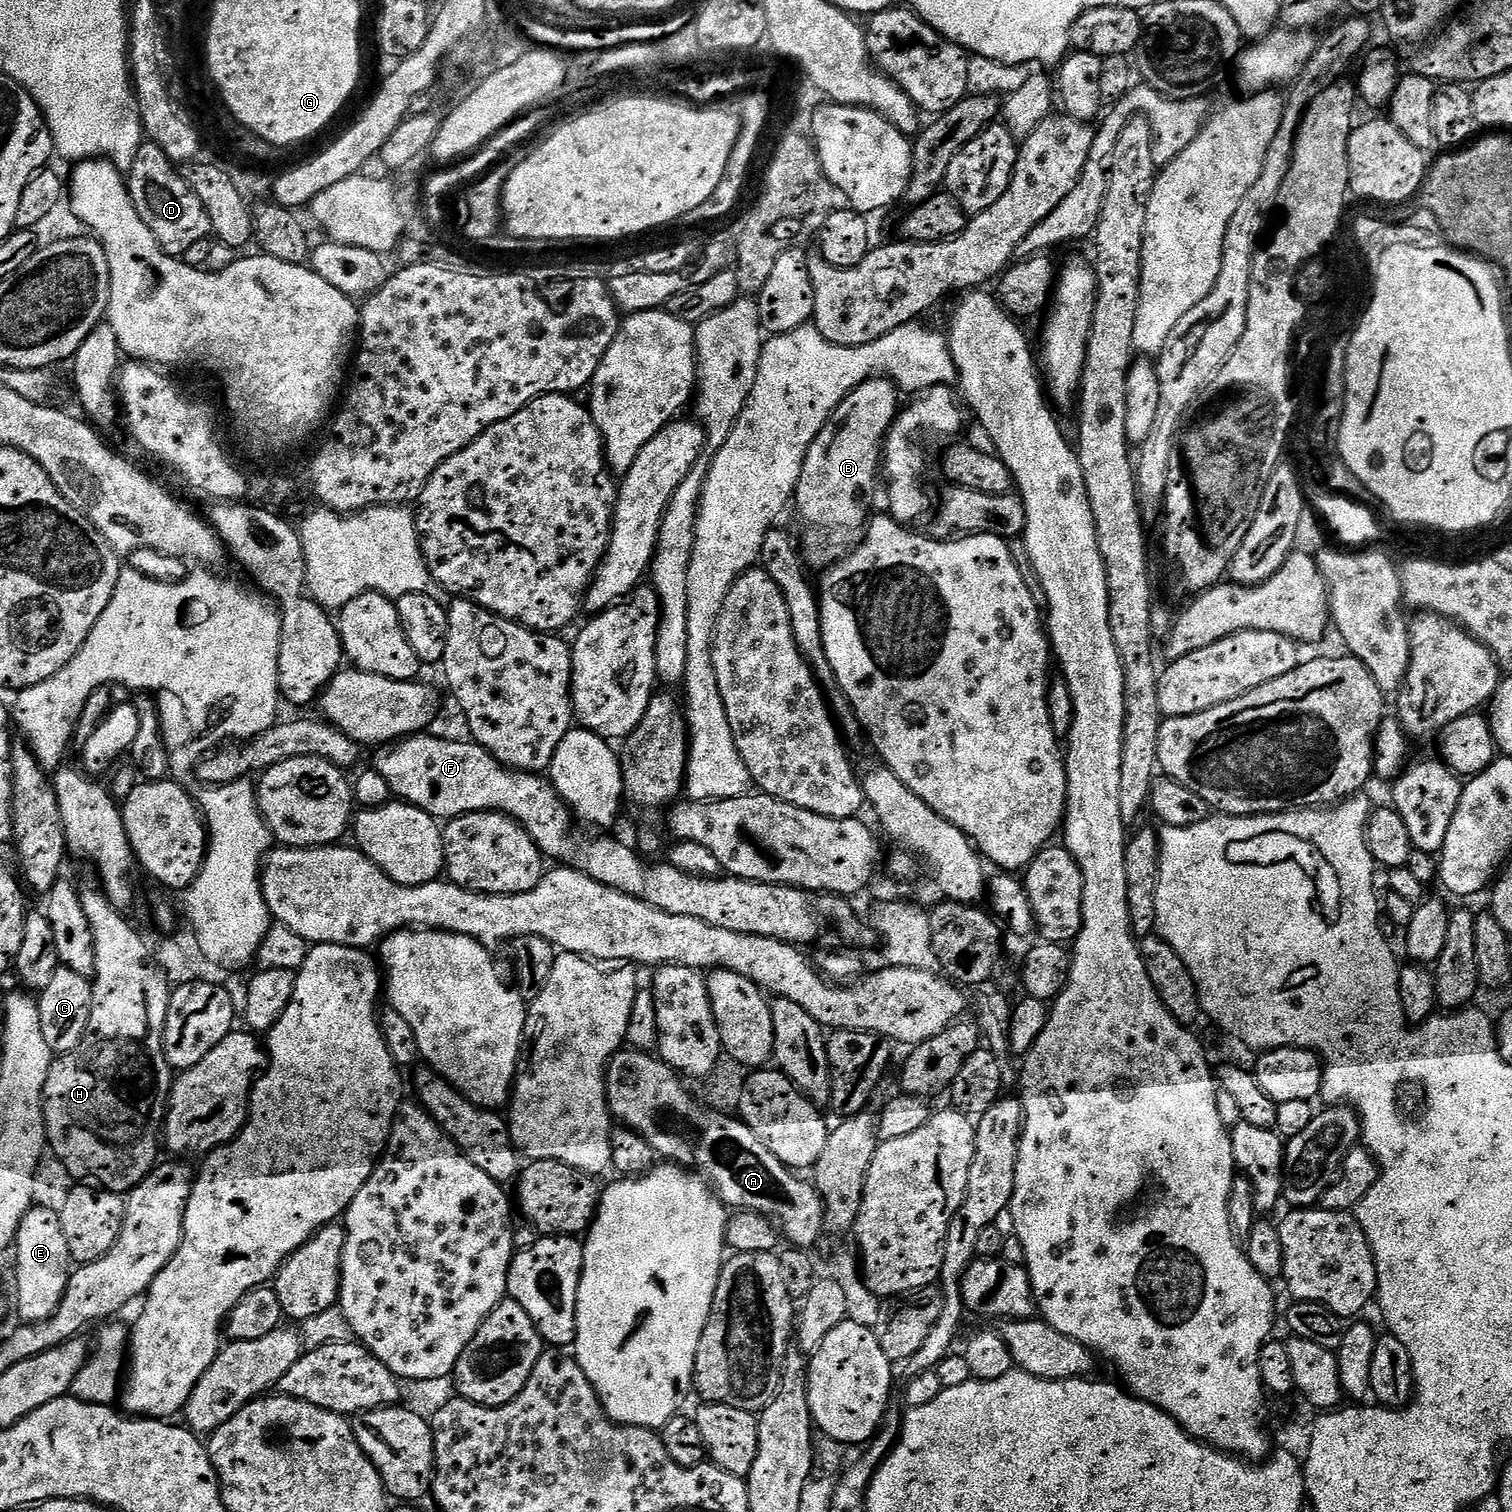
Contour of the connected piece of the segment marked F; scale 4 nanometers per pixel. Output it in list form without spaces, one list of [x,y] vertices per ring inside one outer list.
[[[417,733],[414,736],[405,737],[392,747],[384,746],[377,749],[374,756],[373,771],[382,774],[386,779],[393,795],[410,803],[423,812],[442,822],[447,822],[474,812],[501,812],[506,816],[518,821],[531,840],[538,846],[542,856],[554,859],[555,863],[566,865],[578,870],[598,882],[602,882],[611,888],[617,888],[619,892],[625,892],[644,900],[650,906],[662,910],[666,914],[682,914],[690,918],[698,918],[702,922],[710,922],[710,926],[718,926],[722,930],[734,930],[738,934],[750,934],[751,936],[765,936],[775,940],[783,940],[786,944],[805,946],[812,944],[820,936],[820,920],[833,924],[840,931],[840,936],[845,940],[845,945],[860,946],[856,944],[868,944],[874,937],[871,927],[868,928],[856,917],[856,912],[851,908],[849,901],[843,896],[831,894],[817,894],[806,892],[803,888],[785,888],[775,884],[755,884],[749,880],[735,878],[703,878],[682,874],[672,863],[647,864],[635,847],[627,848],[620,840],[607,840],[607,835],[592,834],[587,836],[585,829],[578,826],[574,819],[571,808],[565,803],[551,781],[539,773],[518,772],[497,762],[497,759],[485,750],[480,744],[472,740],[460,742],[458,740],[440,740],[432,734]]]

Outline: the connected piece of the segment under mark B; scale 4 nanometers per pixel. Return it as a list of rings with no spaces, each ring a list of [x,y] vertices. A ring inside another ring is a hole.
[[[869,378],[842,398],[802,462],[794,508],[796,504],[801,522],[808,527],[804,540],[802,536],[802,551],[811,563],[835,564],[845,553],[843,546],[855,543],[868,527],[876,471],[882,468],[882,445],[901,407],[897,385],[891,379],[876,379]]]

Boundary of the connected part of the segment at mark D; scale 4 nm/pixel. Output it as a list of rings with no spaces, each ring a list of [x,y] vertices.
[[[151,142],[141,143],[131,168],[127,169],[128,193],[146,226],[154,234],[164,252],[177,258],[183,257],[194,242],[209,239],[212,223],[198,202],[198,194],[190,190],[181,169],[163,152],[162,147]]]

